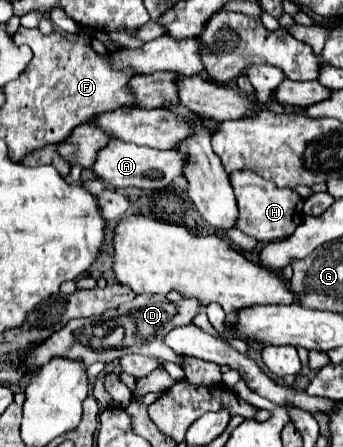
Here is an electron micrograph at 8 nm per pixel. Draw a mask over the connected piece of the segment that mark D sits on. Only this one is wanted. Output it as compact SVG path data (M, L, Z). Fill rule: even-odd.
M170 293L170 295L136 295L130 303L124 303L116 309L110 309L102 315L94 317L84 317L84 319L74 319L62 331L54 333L46 343L34 347L30 351L30 363L36 363L36 369L46 363L46 359L52 359L54 355L72 355L74 359L82 359L86 365L92 365L96 361L102 363L112 363L118 361L120 357L128 353L140 353L148 357L158 357L164 361L174 361L181 366L181 356L177 355L164 343L164 337L180 327L180 325L190 325L192 319L202 311L198 299L184 299L180 293ZM116 329L124 331L124 337L120 345L114 345L110 341L110 333Z

